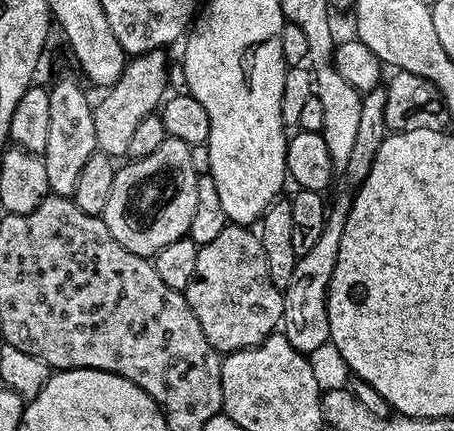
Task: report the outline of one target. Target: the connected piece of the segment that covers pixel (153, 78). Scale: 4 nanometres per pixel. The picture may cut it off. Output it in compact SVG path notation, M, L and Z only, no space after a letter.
M153 49L147 53L139 53L127 60L120 79L101 94L94 110L94 130L96 143L101 152L118 159L128 151L128 143L140 119L155 112L163 104L166 93L166 54L167 50Z

